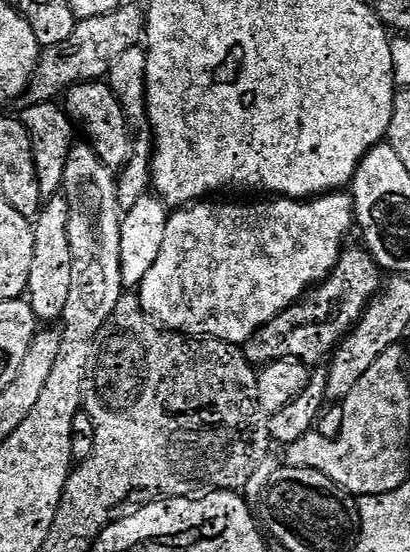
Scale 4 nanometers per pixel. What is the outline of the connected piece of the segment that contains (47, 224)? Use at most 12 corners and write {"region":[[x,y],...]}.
{"region":[[50,196],[36,214],[27,302],[60,320],[71,282],[69,210]]}

